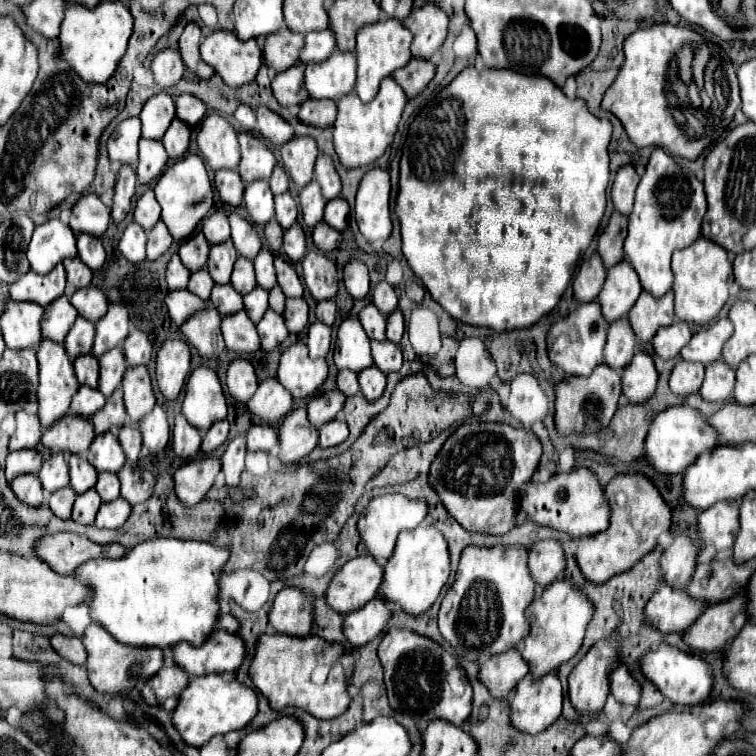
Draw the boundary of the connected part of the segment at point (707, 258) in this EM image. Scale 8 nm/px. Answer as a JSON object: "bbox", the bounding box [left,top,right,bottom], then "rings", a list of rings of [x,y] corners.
{"bbox":[673,237,733,323],"rings":[[[699,237],[693,245],[673,253],[673,293],[675,293],[675,317],[687,323],[711,323],[729,297],[729,287],[733,283],[733,267],[729,253],[707,239]]]}

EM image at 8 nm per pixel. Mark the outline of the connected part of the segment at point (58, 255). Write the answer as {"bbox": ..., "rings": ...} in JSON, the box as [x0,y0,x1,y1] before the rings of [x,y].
{"bbox":[27,219,77,275],"rings":[[[59,219],[37,225],[29,243],[27,259],[35,273],[45,275],[67,257],[77,257],[75,233]]]}

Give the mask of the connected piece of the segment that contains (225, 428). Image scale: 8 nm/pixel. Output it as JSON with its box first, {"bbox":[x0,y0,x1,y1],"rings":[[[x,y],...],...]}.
{"bbox":[201,421,229,455],"rings":[[[227,421],[215,423],[215,425],[203,435],[201,451],[203,451],[205,455],[209,455],[209,453],[213,453],[215,449],[219,449],[219,447],[227,441],[227,433],[229,433],[229,423],[227,423]]]}

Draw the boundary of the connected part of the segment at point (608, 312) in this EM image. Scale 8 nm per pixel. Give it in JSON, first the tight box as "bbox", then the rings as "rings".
{"bbox":[597,261,641,323],"rings":[[[621,261],[615,267],[611,267],[607,271],[601,295],[597,297],[605,321],[613,323],[617,319],[627,317],[629,309],[633,307],[639,295],[641,295],[641,283],[633,267],[627,261]]]}

